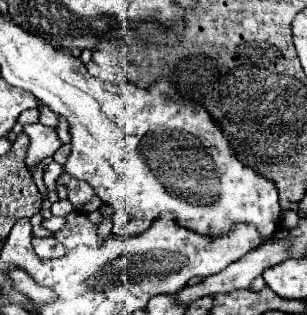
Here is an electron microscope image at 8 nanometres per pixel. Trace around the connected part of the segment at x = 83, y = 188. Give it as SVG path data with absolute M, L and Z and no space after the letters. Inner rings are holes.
M66 173L60 175L58 181L68 187L68 201L74 205L74 211L90 213L90 211L100 209L102 201L100 201L100 197L94 193L94 189L86 181L74 179L74 177L66 175Z

